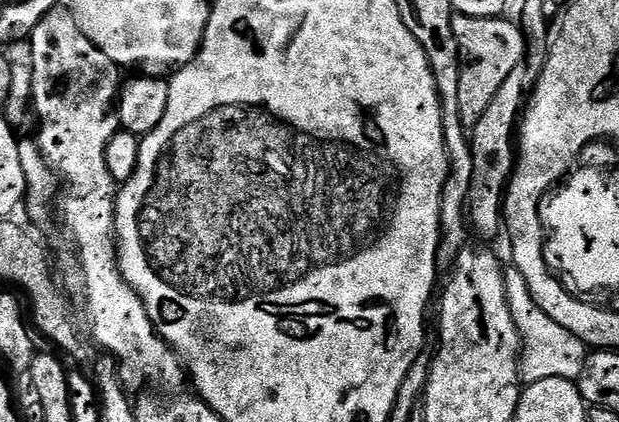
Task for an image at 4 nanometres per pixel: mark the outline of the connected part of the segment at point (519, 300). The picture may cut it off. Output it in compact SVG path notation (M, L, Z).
M513 267L504 268L503 278L509 311L517 323L520 337L520 380L527 385L551 378L577 381L589 356L587 346L537 307L533 295L529 295L529 283L525 283L525 275L521 275L521 271Z

